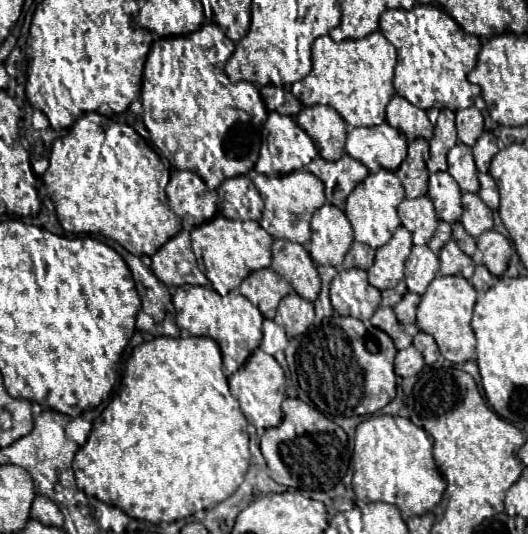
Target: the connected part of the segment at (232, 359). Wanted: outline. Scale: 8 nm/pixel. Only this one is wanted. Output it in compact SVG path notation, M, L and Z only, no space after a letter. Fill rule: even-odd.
M183 285L175 289L173 305L175 305L176 324L179 329L187 331L192 336L204 335L217 341L223 355L223 367L227 377L233 375L247 361L247 357L261 345L263 315L249 299L245 299L237 291L231 291L229 295L221 297L211 287Z

